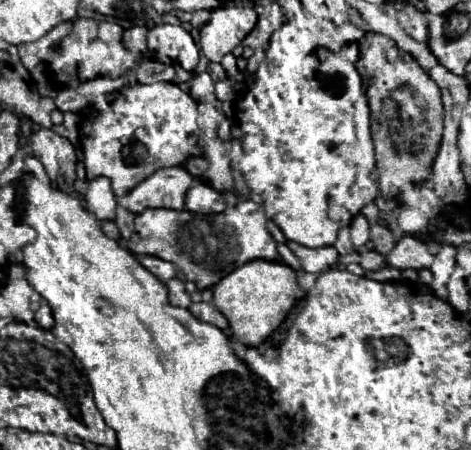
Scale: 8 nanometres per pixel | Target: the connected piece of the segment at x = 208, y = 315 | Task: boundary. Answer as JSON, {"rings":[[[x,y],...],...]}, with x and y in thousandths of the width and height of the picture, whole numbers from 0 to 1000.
{"rings":[[[429,669],[408,673],[408,678],[399,682],[399,691],[403,691],[416,709],[425,709],[425,713],[433,713],[433,718],[446,718],[450,727],[463,727],[463,731],[471,731],[471,736],[484,727],[480,709],[476,709],[459,687],[446,682],[446,678],[437,678],[437,673],[429,673]]]}

